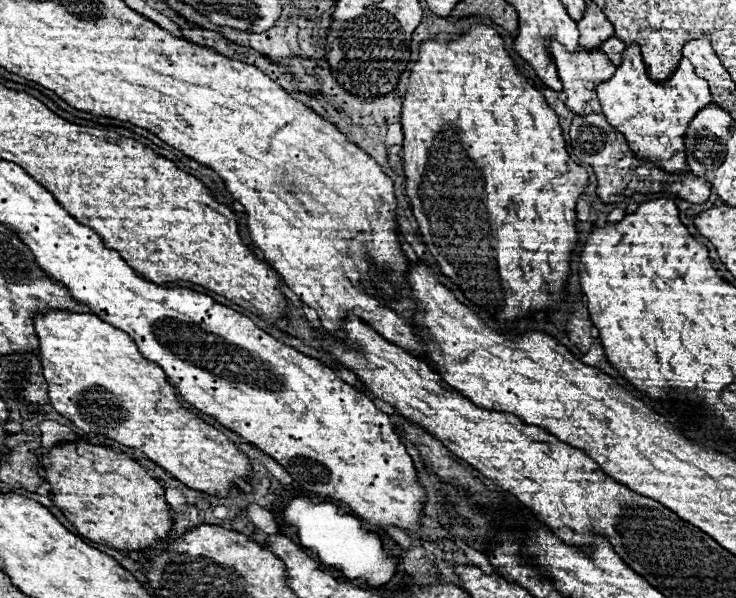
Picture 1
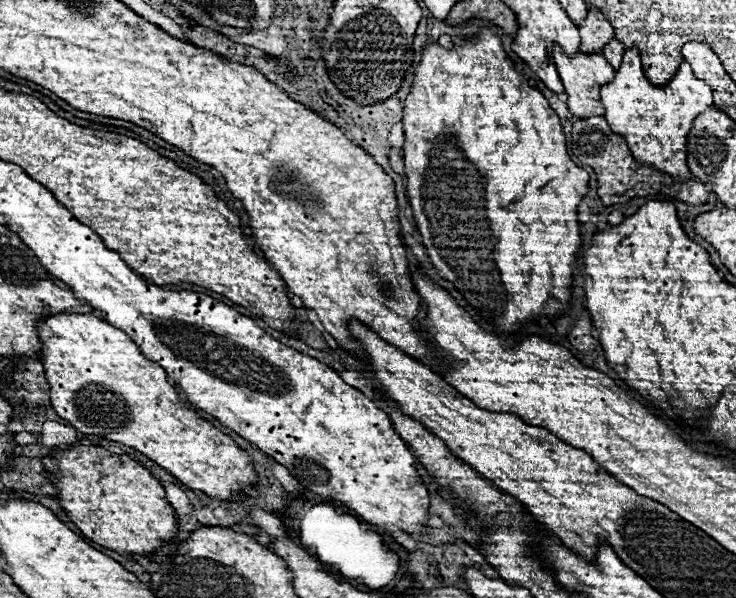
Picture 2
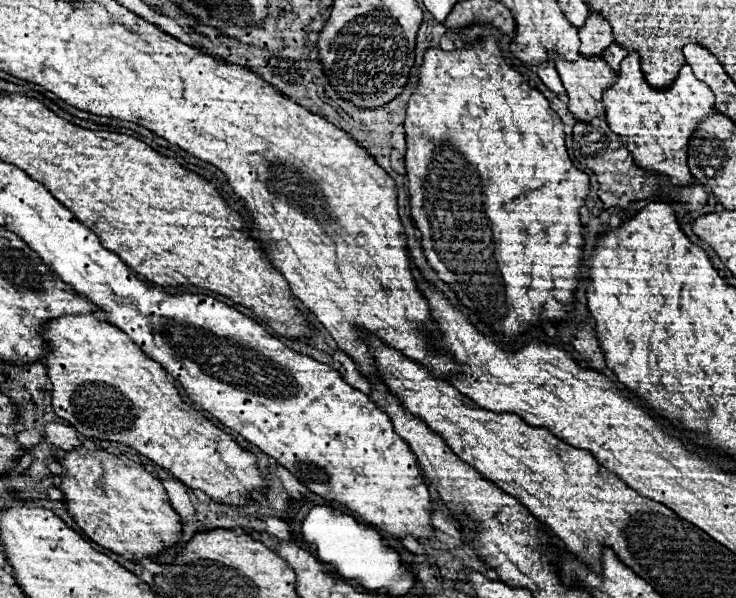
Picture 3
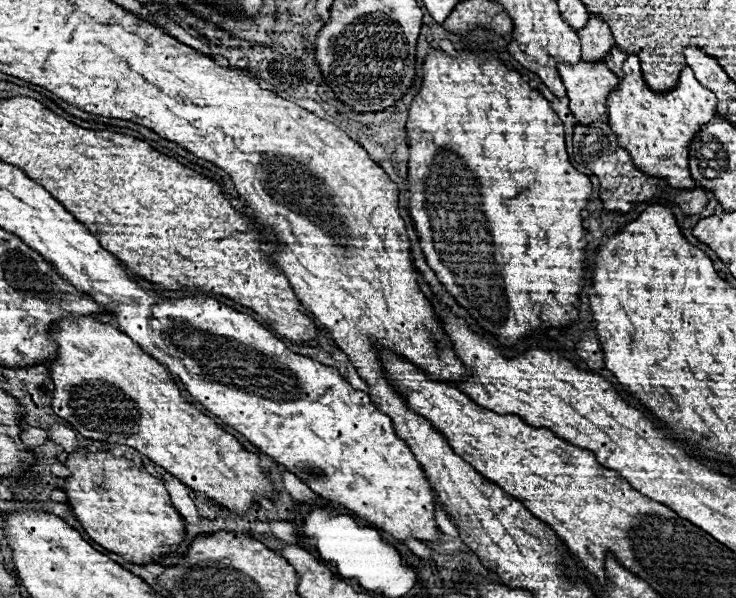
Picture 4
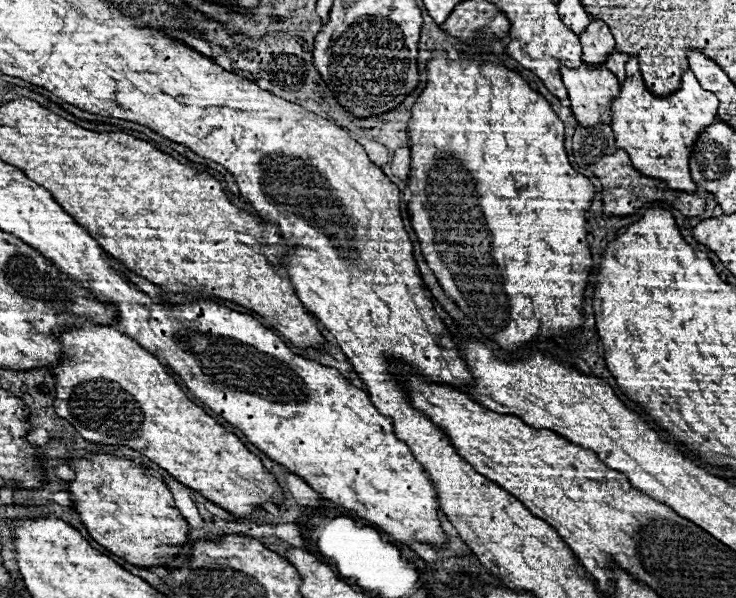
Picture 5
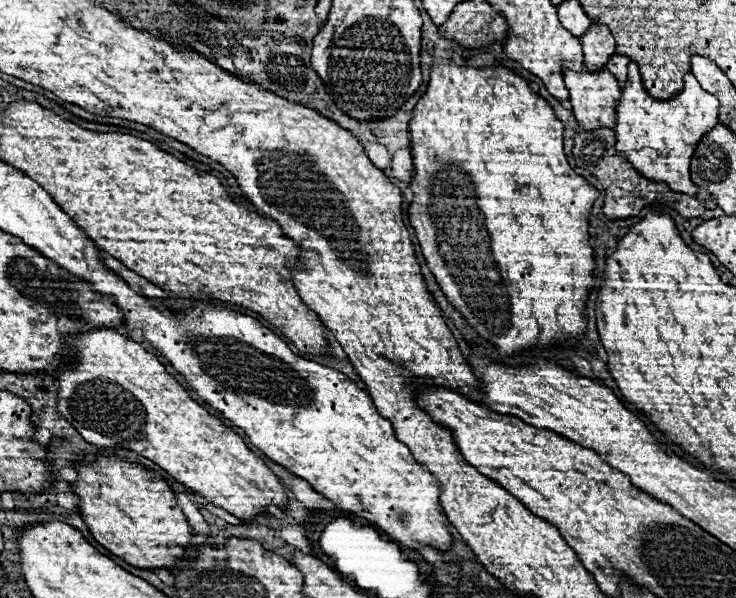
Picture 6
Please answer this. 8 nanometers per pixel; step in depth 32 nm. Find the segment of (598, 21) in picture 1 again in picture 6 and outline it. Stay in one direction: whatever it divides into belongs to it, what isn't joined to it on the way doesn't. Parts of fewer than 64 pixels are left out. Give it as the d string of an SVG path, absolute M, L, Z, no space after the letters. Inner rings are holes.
M592 24L582 36L582 50L584 50L584 64L588 70L602 70L608 58L614 54L614 38L610 30L602 24Z

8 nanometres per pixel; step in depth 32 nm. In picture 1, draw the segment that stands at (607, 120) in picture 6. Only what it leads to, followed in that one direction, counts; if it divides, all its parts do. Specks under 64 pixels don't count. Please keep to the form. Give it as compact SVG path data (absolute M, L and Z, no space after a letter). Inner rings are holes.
M558 40L550 42L550 52L552 52L552 58L558 66L558 76L564 84L564 92L568 96L566 106L572 112L578 112L578 114L600 112L600 104L598 104L598 96L596 96L596 84L612 78L616 66L606 58L606 54L602 54L602 50L582 50L582 48L578 48L574 52L568 52Z

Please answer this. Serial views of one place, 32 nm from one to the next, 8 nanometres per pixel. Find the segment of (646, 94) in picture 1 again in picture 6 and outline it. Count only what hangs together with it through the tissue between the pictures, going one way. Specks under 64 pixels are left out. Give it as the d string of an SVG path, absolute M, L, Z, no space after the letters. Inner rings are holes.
M628 64L628 80L616 102L616 150L632 162L646 178L666 182L670 190L698 194L698 186L690 182L690 158L700 138L718 124L720 102L714 94L700 88L692 72L684 76L684 88L670 100L654 100L642 86L638 64Z

